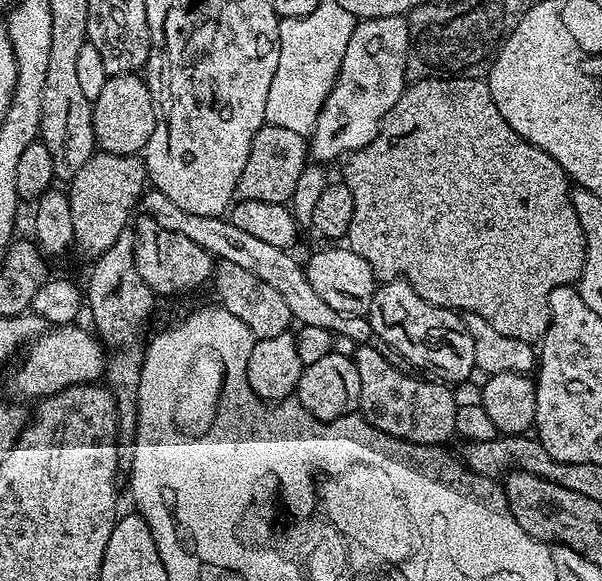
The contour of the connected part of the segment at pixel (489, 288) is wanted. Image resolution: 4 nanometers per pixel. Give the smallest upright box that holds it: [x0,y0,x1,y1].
[343,77,585,344]

